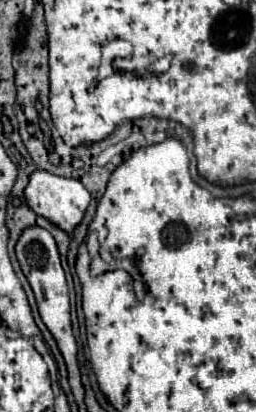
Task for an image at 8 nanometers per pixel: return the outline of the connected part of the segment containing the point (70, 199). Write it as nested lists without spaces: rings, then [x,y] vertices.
[[[33,171],[29,175],[29,183],[25,187],[25,199],[27,199],[27,205],[39,213],[41,217],[49,219],[51,223],[55,223],[57,227],[61,227],[63,231],[71,231],[75,225],[81,223],[83,215],[85,215],[85,209],[91,201],[91,195],[89,191],[83,187],[81,181],[77,179],[65,179],[65,177],[57,177],[49,171]]]

